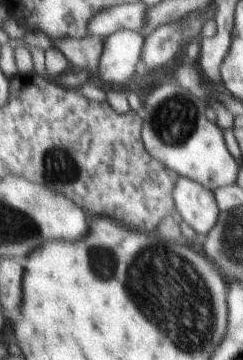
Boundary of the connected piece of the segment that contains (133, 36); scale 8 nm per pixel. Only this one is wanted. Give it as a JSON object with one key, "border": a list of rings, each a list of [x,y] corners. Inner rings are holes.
{"border":[[[119,30],[104,38],[97,76],[112,87],[129,81],[139,70],[144,38],[131,30]]]}

